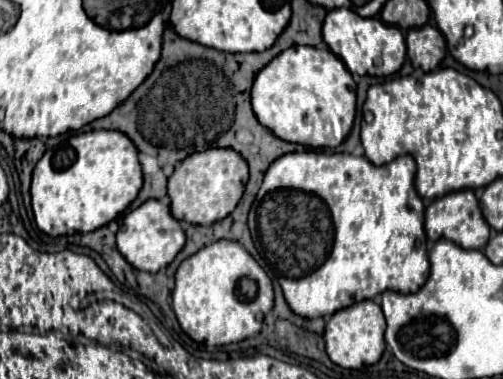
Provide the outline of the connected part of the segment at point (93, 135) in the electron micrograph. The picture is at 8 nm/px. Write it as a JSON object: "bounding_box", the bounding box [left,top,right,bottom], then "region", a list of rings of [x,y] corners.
{"bounding_box":[31,131,143,237],"region":[[[87,131],[49,147],[33,169],[31,205],[37,227],[51,237],[95,231],[137,197],[143,185],[137,147],[119,131]]]}

